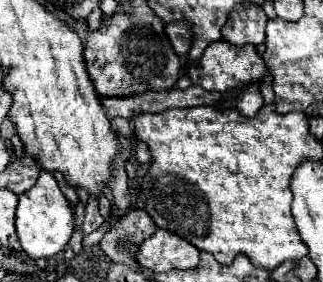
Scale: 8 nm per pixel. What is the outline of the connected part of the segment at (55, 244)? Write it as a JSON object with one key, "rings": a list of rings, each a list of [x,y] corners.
{"rings":[[[44,168],[40,170],[40,176],[36,184],[26,190],[26,194],[18,196],[18,210],[16,210],[16,232],[22,244],[22,250],[32,258],[50,258],[60,254],[66,244],[72,238],[74,232],[74,212],[70,208],[70,202],[62,194],[58,182],[50,172]]]}

